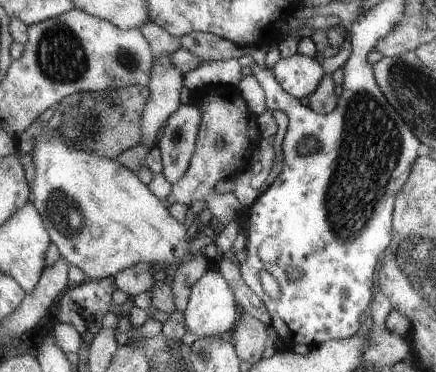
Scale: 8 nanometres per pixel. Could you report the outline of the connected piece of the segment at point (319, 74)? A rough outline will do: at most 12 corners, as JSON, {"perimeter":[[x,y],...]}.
{"perimeter":[[298,52],[271,70],[296,99],[308,97],[326,75],[315,56]]}

